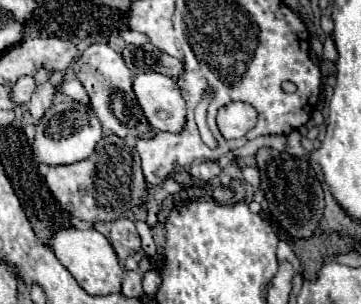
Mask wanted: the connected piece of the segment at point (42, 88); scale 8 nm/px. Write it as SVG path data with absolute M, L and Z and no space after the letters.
M39 69L35 75L35 81L37 81L37 91L33 93L31 101L29 101L29 113L33 115L35 123L41 121L43 113L47 111L47 107L51 105L51 99L55 97L55 89L53 85L47 81L47 69Z

